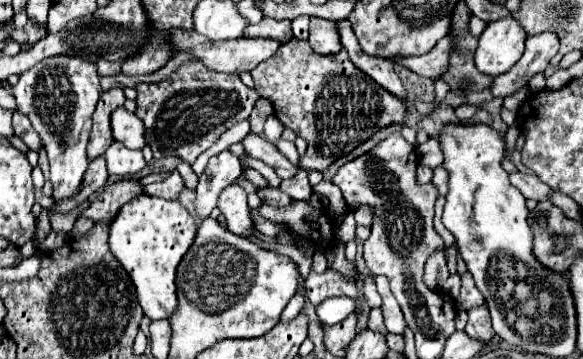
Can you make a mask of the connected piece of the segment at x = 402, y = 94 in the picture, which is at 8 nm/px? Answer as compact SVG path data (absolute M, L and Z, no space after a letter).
M339 20L337 24L339 24L339 32L341 32L341 44L349 52L349 60L355 64L355 68L359 68L363 74L373 78L381 88L385 88L393 96L397 96L401 100L407 100L405 86L397 78L397 74L393 72L391 60L377 58L377 56L367 56L361 50L355 34L351 32L351 24L347 20Z

